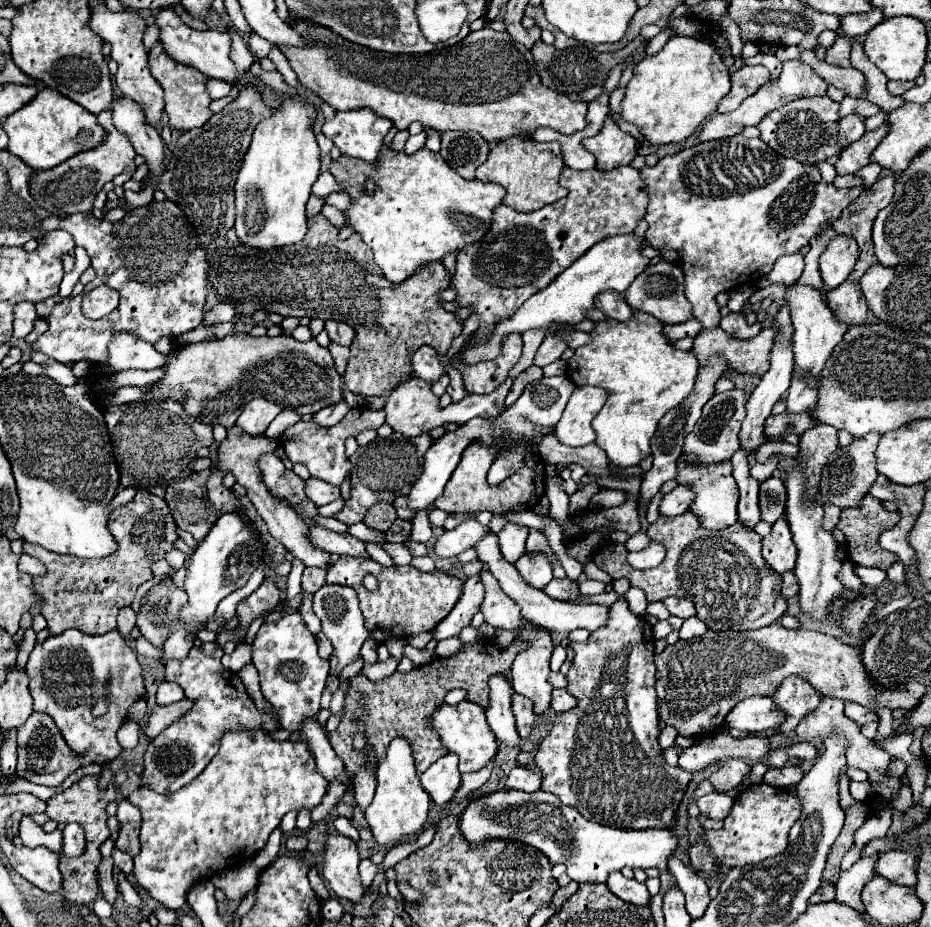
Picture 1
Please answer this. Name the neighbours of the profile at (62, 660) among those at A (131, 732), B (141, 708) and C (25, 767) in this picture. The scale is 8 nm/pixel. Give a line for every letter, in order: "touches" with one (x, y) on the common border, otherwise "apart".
A: touches (117, 732)
B: touches (131, 705)
C: touches (60, 734)

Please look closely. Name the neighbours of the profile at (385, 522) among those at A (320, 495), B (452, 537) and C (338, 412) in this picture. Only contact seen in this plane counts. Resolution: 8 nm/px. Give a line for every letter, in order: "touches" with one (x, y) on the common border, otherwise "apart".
A: apart
B: apart
C: apart

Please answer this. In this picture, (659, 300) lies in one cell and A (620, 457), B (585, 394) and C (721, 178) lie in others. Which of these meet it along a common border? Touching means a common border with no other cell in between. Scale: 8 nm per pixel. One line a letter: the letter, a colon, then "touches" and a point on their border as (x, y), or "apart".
A: touches (650, 314)
B: apart
C: touches (684, 288)

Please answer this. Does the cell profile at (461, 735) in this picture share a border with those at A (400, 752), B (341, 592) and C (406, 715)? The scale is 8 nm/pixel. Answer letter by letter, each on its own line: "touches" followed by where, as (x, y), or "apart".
A: apart
B: apart
C: touches (435, 730)

